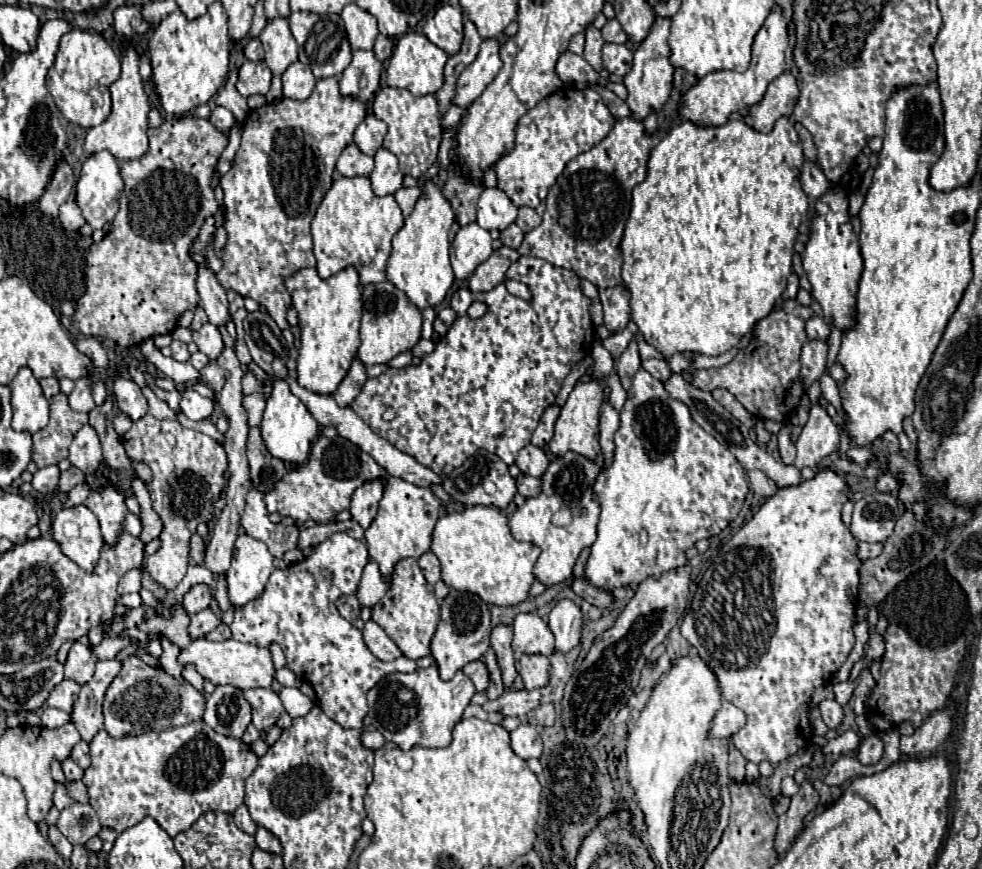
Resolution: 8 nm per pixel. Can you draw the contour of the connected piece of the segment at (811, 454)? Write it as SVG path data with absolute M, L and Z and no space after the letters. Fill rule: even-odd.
M814 403L810 407L810 419L796 441L798 457L794 465L798 469L802 467L816 469L826 455L838 451L838 445L840 445L840 427L832 421L832 417L820 403Z

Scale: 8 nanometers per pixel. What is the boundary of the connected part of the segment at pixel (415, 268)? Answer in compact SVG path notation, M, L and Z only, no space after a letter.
M426 181L414 211L410 213L410 217L406 217L404 227L392 239L392 253L386 265L388 281L394 283L400 291L404 291L418 309L424 309L428 305L436 307L444 301L444 297L454 285L454 273L450 267L448 253L448 231L452 223L454 211L450 207L450 201L444 197L442 187L434 181Z

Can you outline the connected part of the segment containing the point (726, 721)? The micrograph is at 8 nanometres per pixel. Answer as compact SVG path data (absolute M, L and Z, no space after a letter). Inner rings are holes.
M730 701L722 703L722 709L716 713L714 721L712 721L712 737L730 737L732 733L736 733L740 727L744 727L746 723L746 715L742 709L738 709L736 705L732 705Z

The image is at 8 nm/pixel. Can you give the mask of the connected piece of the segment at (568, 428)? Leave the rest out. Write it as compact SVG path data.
M586 381L586 383L576 383L574 389L568 395L568 401L564 403L560 417L556 419L554 427L554 437L548 443L550 451L554 455L564 455L566 451L576 451L588 459L596 459L600 453L598 445L598 419L600 419L600 407L604 403L604 389L598 381Z

